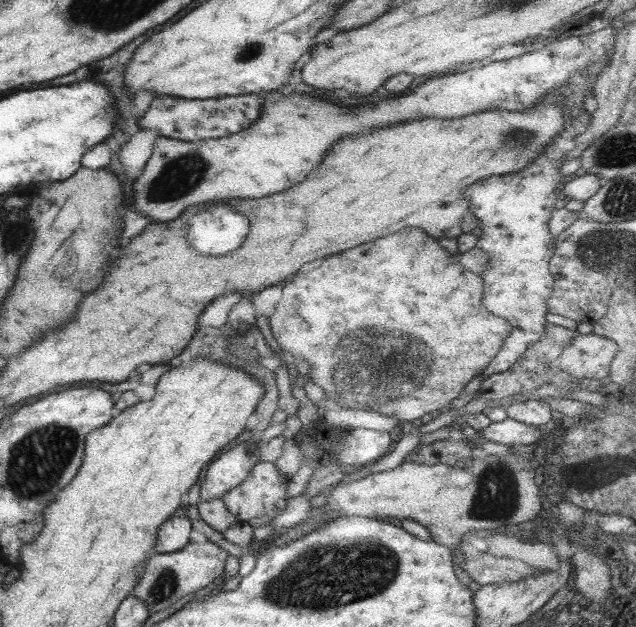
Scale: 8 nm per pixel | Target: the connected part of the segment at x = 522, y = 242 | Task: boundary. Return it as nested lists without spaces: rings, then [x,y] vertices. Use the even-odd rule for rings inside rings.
[[[550,144],[544,149],[547,165],[542,165],[542,161],[534,161],[518,173],[488,176],[484,181],[472,183],[464,193],[463,199],[468,202],[468,210],[480,221],[475,246],[482,249],[490,261],[490,266],[479,276],[484,283],[480,303],[512,327],[500,351],[481,371],[483,380],[494,373],[510,369],[520,354],[544,334],[545,317],[549,312],[546,298],[553,282],[548,261],[555,248],[555,241],[548,232],[548,219],[564,182],[559,168],[566,157],[566,153],[555,151],[554,148],[554,144]]]

